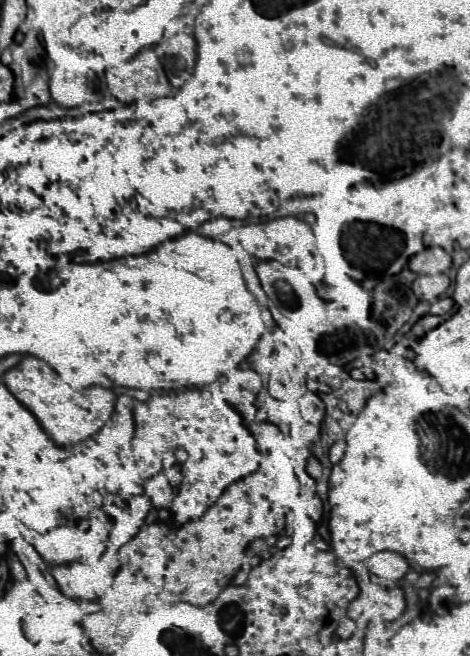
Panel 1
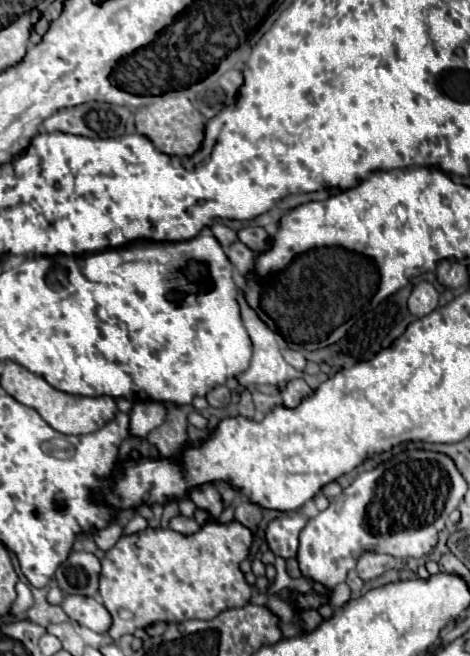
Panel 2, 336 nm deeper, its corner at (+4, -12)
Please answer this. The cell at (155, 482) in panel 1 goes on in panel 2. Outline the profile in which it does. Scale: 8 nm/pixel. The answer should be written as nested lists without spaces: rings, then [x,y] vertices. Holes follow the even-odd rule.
[[[174,516],[174,518],[170,518],[170,528],[176,532],[182,532],[182,534],[190,534],[190,532],[196,532],[200,526],[192,518]]]

